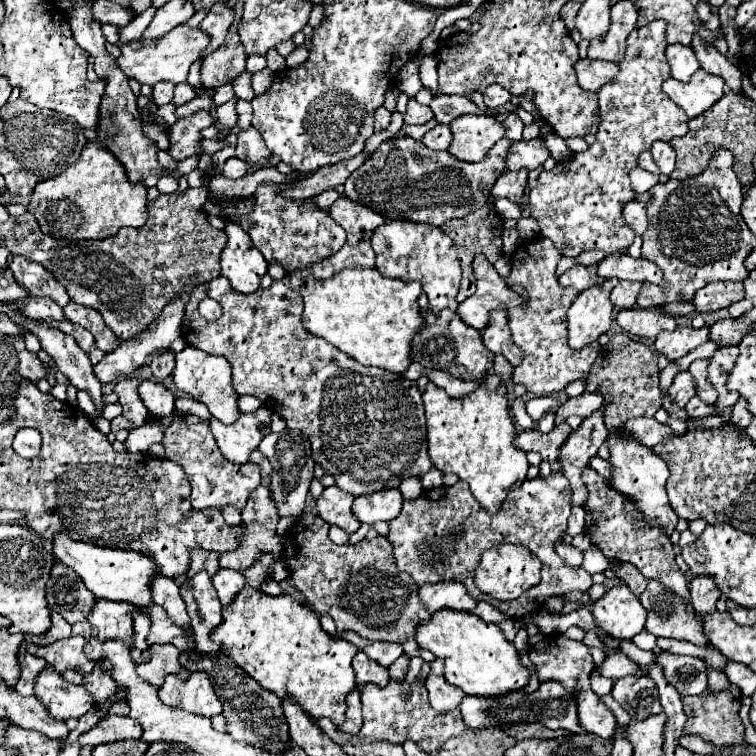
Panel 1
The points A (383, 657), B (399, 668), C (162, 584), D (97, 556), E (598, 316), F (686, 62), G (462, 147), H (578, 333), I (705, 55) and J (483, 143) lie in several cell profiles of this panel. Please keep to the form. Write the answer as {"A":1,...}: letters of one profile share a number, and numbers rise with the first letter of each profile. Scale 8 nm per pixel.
{"A":1,"B":2,"C":3,"D":4,"E":5,"F":6,"G":7,"H":5,"I":8,"J":7}

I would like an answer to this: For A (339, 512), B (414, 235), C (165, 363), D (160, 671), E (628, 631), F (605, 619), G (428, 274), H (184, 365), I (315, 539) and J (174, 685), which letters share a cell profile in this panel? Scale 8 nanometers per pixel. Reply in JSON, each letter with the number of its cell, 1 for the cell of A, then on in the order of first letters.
{"A":1,"B":2,"C":3,"D":4,"E":5,"F":5,"G":2,"H":6,"I":7,"J":8}

